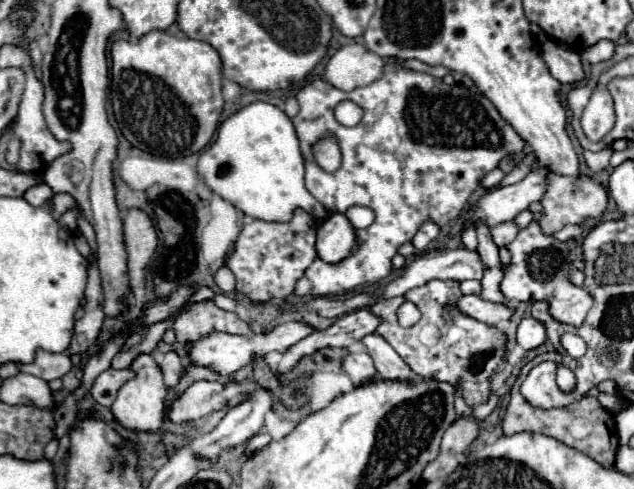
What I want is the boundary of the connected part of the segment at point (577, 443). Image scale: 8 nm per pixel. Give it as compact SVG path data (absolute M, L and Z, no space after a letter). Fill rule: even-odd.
M522 367L522 373L518 375L512 391L510 391L510 403L506 407L506 415L502 419L502 427L504 427L504 435L516 435L516 433L522 433L522 431L532 431L532 433L542 433L542 435L548 435L548 437L554 437L558 441L562 441L564 445L568 447L574 447L578 449L580 453L592 457L596 463L604 465L604 469L610 469L614 465L614 455L616 455L616 449L618 445L610 443L614 431L616 431L616 425L614 425L614 417L598 403L596 397L584 397L580 399L578 403L572 403L568 407L562 407L562 409L552 409L552 411L546 411L546 409L536 409L532 407L522 395L520 395L520 385L524 381L524 371L526 367Z

